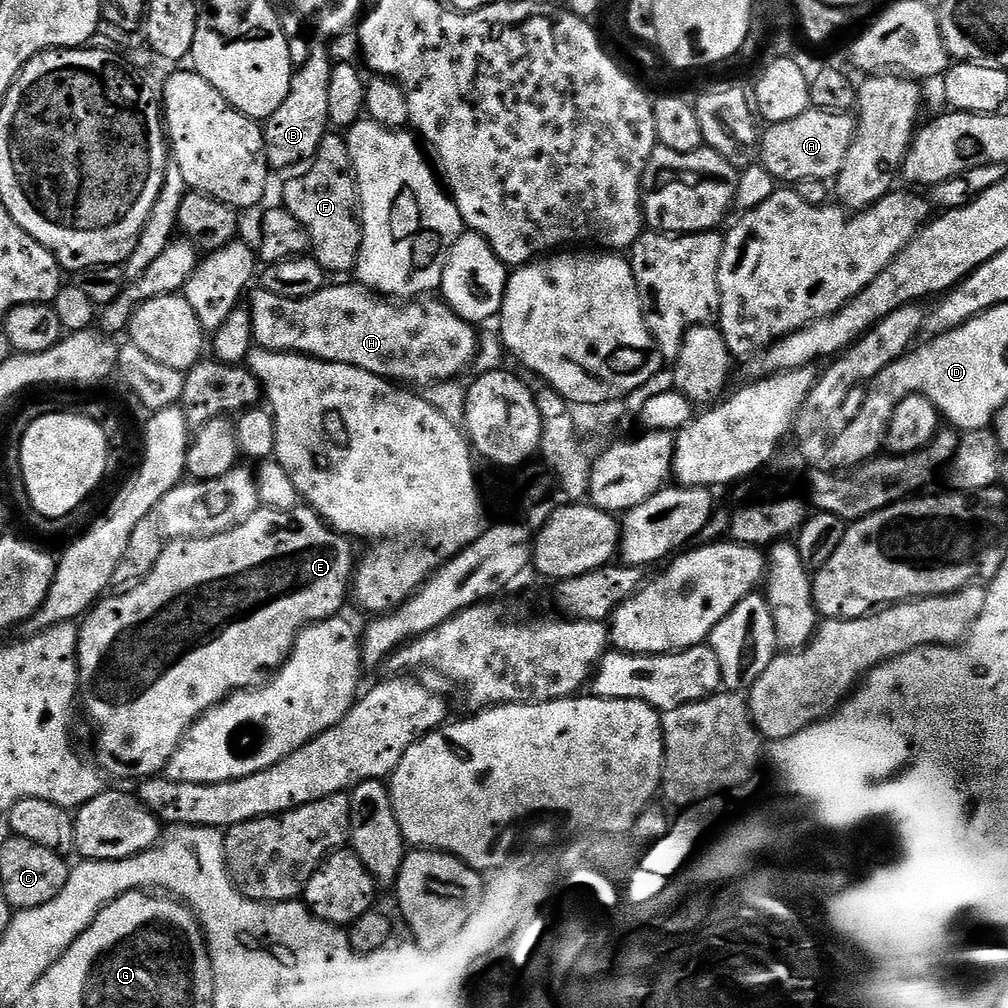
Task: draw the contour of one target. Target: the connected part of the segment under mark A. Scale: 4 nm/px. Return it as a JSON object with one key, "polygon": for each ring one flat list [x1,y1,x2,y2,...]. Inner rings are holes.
{"polygon":[[809,106,797,117,769,123,761,131,758,160,780,182,795,182,802,178,834,178,846,158,853,131,854,120,851,115,840,110]]}

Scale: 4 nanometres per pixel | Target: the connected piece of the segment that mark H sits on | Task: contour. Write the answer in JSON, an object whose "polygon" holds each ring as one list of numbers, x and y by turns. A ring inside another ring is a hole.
{"polygon":[[359,282,351,283,329,283,306,298,282,298,265,288,253,287,253,341,271,352,299,352,315,360,354,366,389,382,417,380,420,386,459,377,472,355,477,354,477,329,443,299,425,294,397,302]]}

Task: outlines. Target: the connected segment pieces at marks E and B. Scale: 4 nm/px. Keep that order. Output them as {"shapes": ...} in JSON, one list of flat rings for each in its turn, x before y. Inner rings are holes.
{"shapes":[[[307,506,289,508,287,512,273,508,257,507,240,524,225,529,213,536,199,536,193,540,174,540,164,545,164,552,147,569,146,575,121,596,108,594,103,597,83,617,79,625,78,646,76,647,76,683,78,685,78,704,88,715,92,728,96,731,95,763,105,773,113,772,116,776,136,776,147,778,163,773,168,767,168,760,179,746,188,728,203,716,208,709,220,703,225,696,241,689,257,687,265,679,267,668,275,669,284,663,292,650,292,643,303,628,309,624,317,624,319,620,328,620,341,611,344,596,349,595,350,581,354,575,354,559,352,560,353,541,340,535,320,517,314,509]],[[313,43,308,55,292,73,290,94,282,101,282,106,270,114,263,125,264,149,269,165,276,168,292,168,295,164,303,165,315,157,322,138,329,135,330,121,330,74,334,57,328,53,324,44],[304,160,304,161,303,161]]]}

